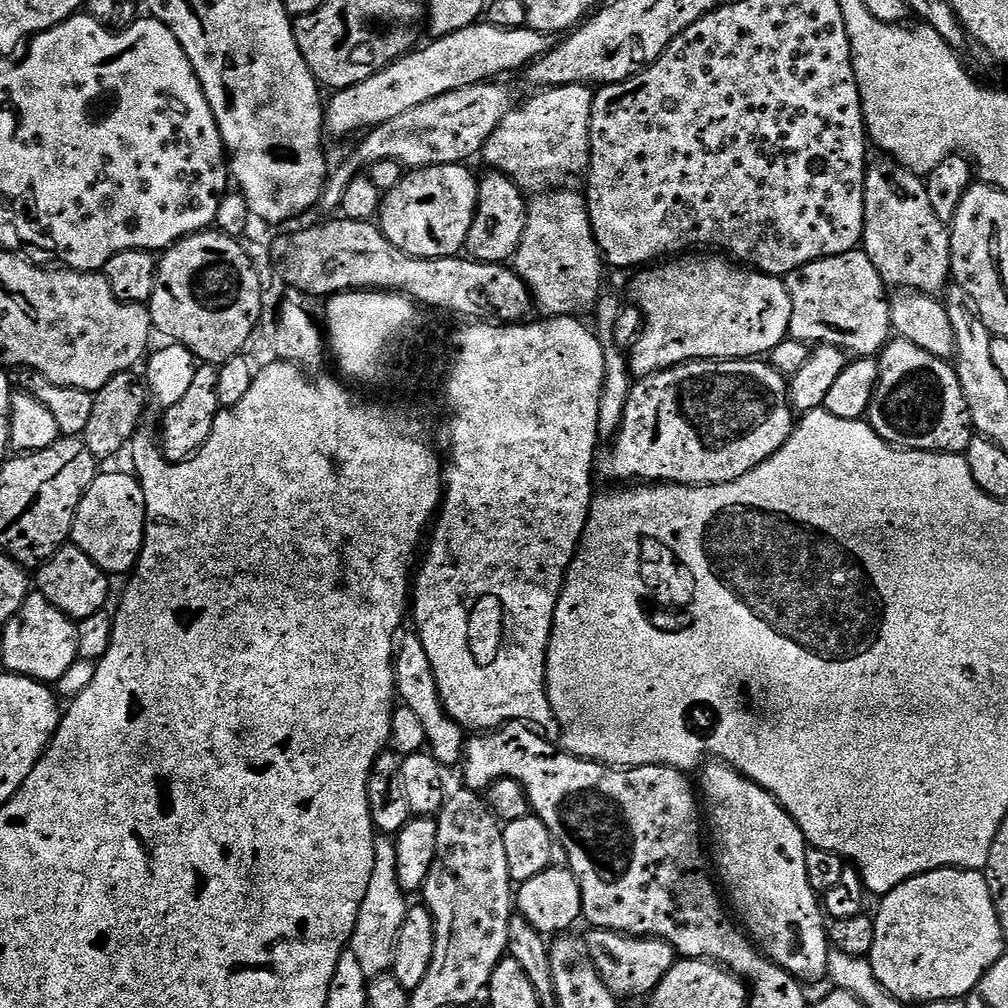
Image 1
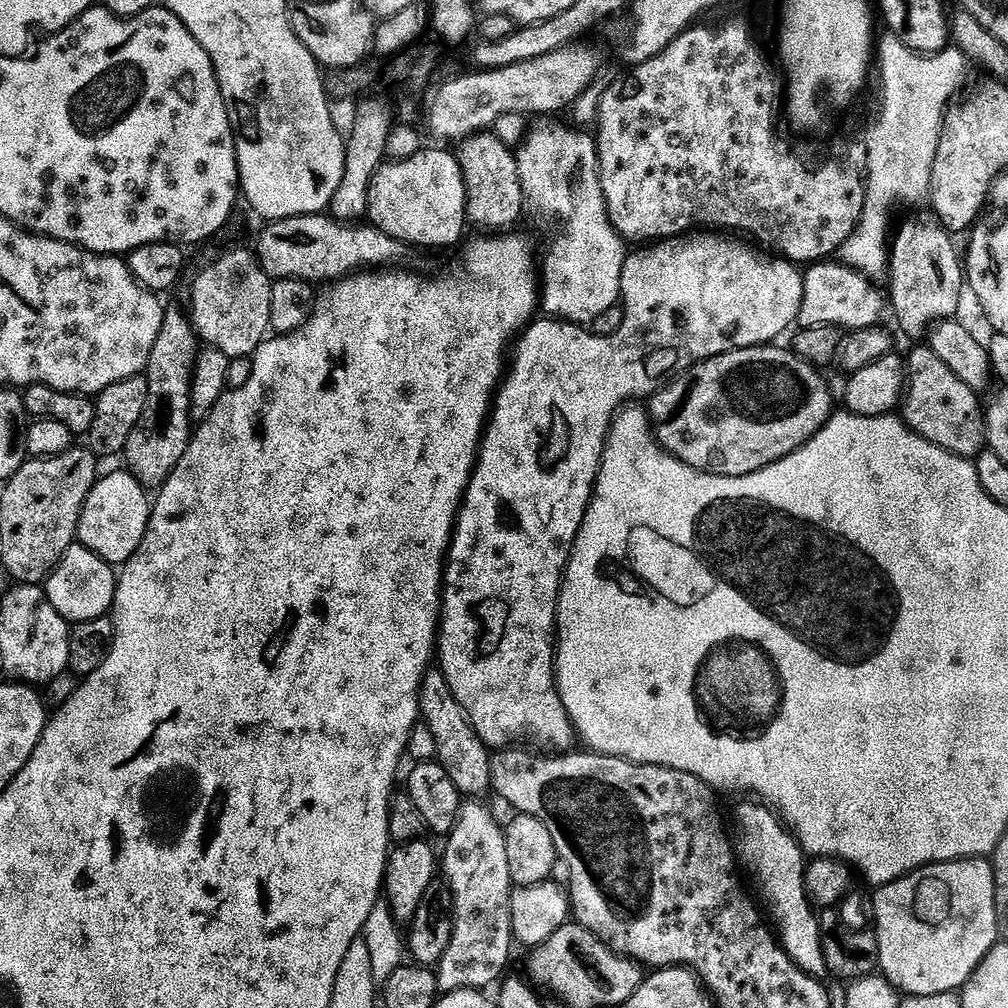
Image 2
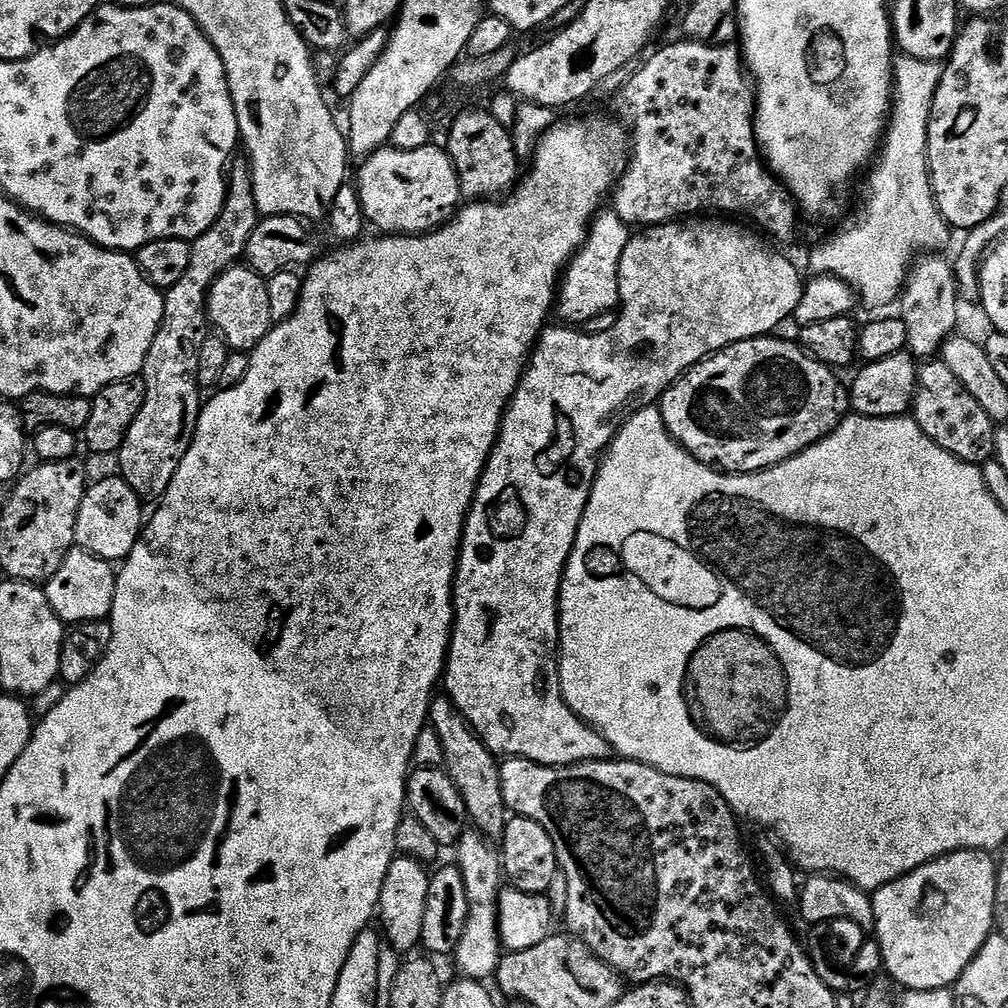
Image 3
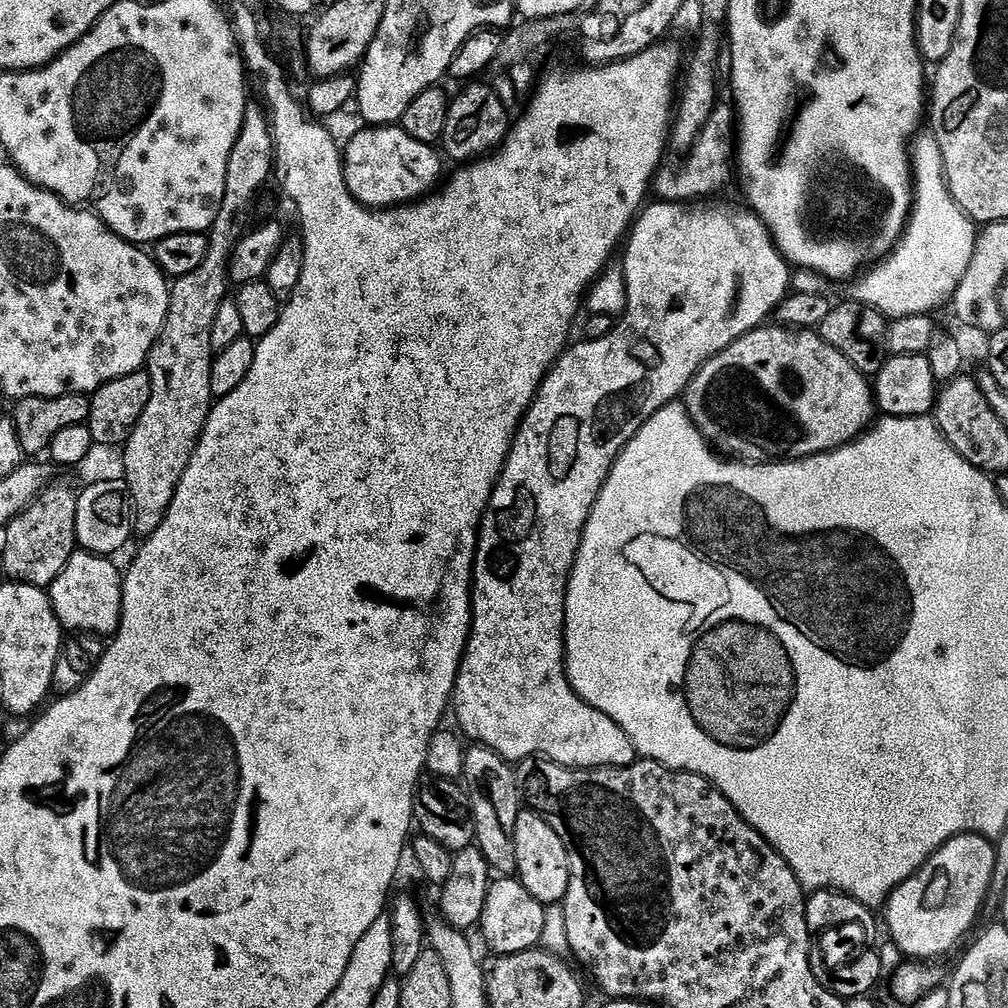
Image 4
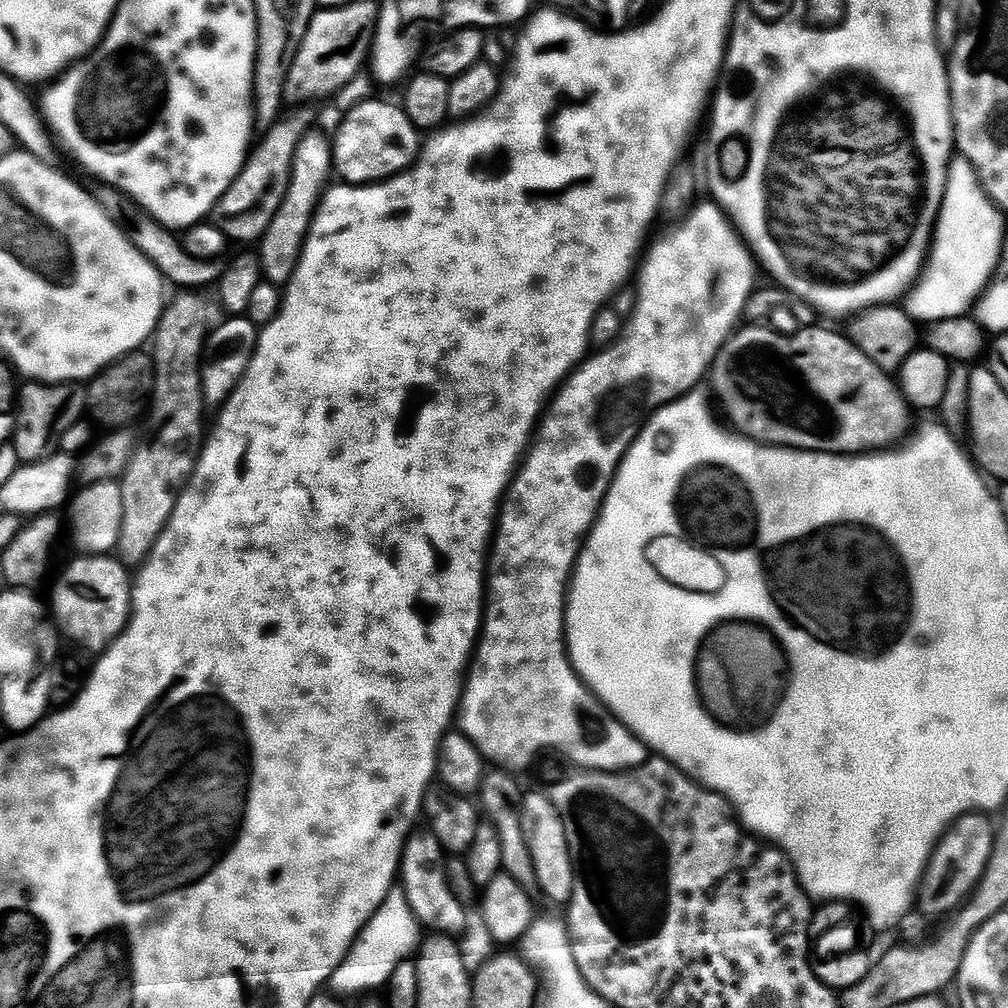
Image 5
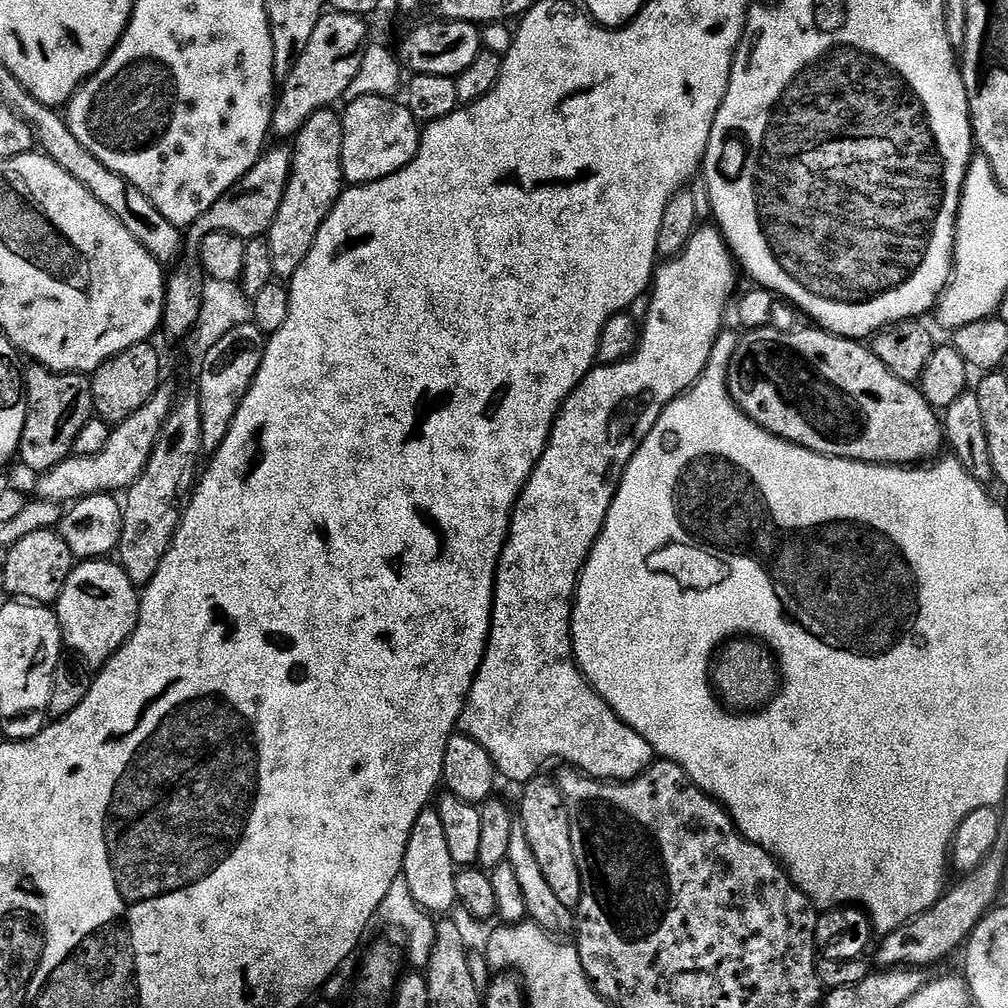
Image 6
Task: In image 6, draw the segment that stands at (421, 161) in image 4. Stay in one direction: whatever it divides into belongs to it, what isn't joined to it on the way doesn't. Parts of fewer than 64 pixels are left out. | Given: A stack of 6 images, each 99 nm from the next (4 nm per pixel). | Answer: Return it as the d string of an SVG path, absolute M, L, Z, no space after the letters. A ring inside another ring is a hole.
M386 96L360 97L342 112L342 170L349 185L373 184L407 166L420 145L421 125L412 117L407 103Z

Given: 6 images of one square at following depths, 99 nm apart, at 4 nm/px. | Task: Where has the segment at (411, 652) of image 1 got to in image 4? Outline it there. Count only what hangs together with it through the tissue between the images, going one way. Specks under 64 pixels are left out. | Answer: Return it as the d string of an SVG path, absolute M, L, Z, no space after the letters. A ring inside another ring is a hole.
M472 746L464 754L462 784L472 807L476 831L475 847L480 849L493 873L515 873L516 851L511 833L518 822L518 814L522 811L522 788L518 783L517 769L494 750Z

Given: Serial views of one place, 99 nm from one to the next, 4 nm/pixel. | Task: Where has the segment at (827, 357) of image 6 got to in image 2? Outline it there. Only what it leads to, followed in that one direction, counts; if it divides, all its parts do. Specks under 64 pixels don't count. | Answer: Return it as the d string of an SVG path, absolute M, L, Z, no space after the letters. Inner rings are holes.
M761 346L759 348L739 348L733 352L727 352L721 356L715 356L709 360L701 360L687 372L679 373L671 382L665 383L660 391L651 397L650 420L654 425L654 436L659 447L668 456L680 461L686 467L696 468L700 472L708 472L711 476L745 476L751 472L757 472L768 468L780 460L785 460L792 452L797 452L804 444L808 443L830 419L828 412L828 388L824 380L819 376L813 365L801 360L795 352L787 347L776 348L777 346Z

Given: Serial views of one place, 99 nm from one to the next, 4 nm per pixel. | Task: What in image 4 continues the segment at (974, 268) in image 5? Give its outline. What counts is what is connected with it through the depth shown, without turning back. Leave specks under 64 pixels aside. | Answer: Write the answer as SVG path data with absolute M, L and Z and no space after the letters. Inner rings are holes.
M917 135L910 148L913 170L913 201L908 225L904 228L904 235L900 237L900 243L884 257L882 262L869 267L863 275L853 279L849 285L851 288L846 293L849 299L876 308L888 320L929 315L943 303L945 305L955 295L957 286L960 285L965 276L976 249L977 225L950 195L944 175L943 154L941 154L935 135L924 135Z

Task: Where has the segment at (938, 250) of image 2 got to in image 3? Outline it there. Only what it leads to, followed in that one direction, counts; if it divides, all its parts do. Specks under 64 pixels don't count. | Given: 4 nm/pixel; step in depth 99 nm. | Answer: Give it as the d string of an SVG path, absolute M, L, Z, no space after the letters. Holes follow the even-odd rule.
M940 254L925 255L921 259L924 261L921 264L919 261L911 269L898 301L899 319L903 320L908 330L907 351L917 358L939 357L940 349L957 331L956 323L960 320L962 297L958 276L953 265L951 268L942 257Z

